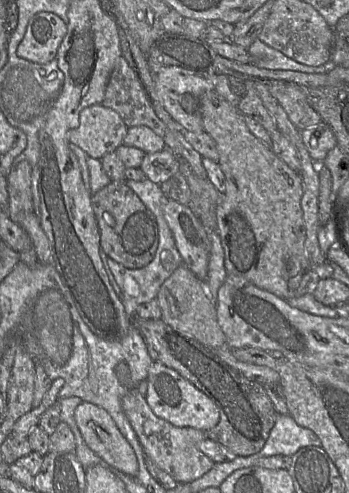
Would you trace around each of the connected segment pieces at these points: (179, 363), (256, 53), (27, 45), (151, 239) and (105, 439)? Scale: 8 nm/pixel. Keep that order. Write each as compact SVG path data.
M134 317L132 325L142 335L154 361L176 370L219 408L219 423L213 429L204 431L207 439L222 444L237 457L252 456L263 449L280 415L264 385L247 378L223 361L216 355L215 348L208 348L193 338L177 333L161 319Z
M256 38L247 49L252 58L252 64L258 68L269 70L292 70L303 73L322 74L326 73L327 66L307 66L298 63L281 52L267 46Z
M52 12L36 13L29 19L17 55L34 63L49 63L56 58L67 28L67 24Z
M125 180L112 181L95 194L91 194L92 208L100 232L100 247L111 259L128 269L140 269L154 259L159 244L159 229L154 214L145 206Z
M82 402L74 416L85 443L96 455L126 475L137 475L136 454L105 409Z

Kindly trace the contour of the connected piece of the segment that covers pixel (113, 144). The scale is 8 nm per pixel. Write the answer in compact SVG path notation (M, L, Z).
M95 104L81 110L79 126L70 130L68 140L89 157L101 159L123 145L127 130L118 113L102 104Z

